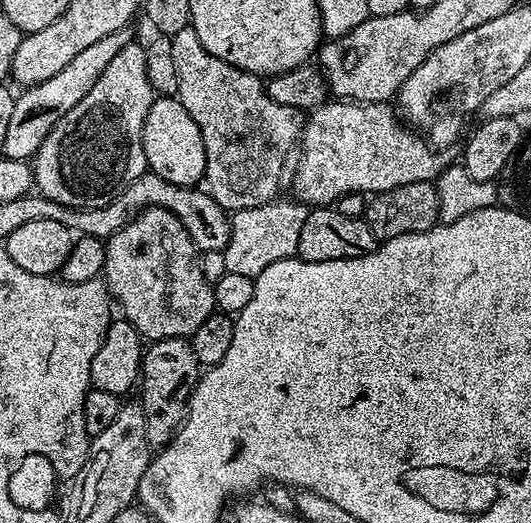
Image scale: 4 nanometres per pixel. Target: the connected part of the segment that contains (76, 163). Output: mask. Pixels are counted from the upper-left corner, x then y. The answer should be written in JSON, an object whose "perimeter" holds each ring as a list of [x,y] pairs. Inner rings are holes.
{"perimeter":[[[138,41],[127,43],[125,49],[105,65],[105,73],[97,77],[97,85],[93,85],[93,89],[89,89],[89,93],[85,93],[85,97],[81,97],[81,101],[53,125],[49,137],[41,141],[41,149],[33,160],[34,186],[38,194],[66,207],[100,207],[116,199],[123,188],[133,185],[133,181],[148,170],[143,130],[145,116],[156,98],[145,73],[144,44]]]}

